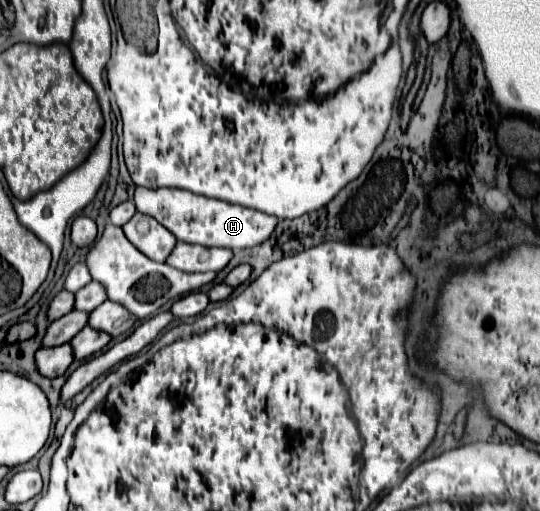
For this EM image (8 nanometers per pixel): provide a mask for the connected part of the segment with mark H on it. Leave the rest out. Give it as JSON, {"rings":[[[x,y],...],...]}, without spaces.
{"rings":[[[137,188],[135,192],[135,206],[141,214],[153,216],[159,224],[163,224],[177,240],[201,244],[201,246],[223,246],[229,250],[243,250],[253,248],[261,242],[265,242],[275,226],[279,224],[277,216],[269,216],[259,210],[251,210],[239,204],[229,204],[217,198],[207,198],[193,194],[189,190],[179,188]]]}

